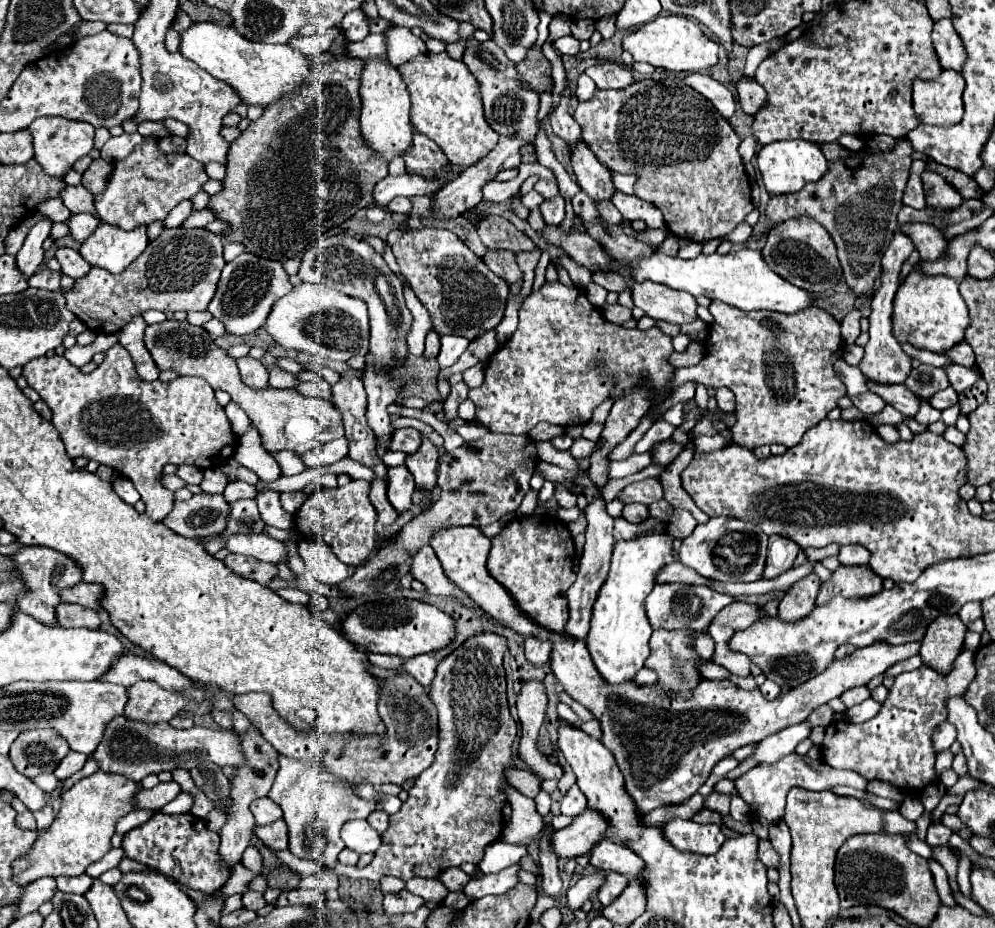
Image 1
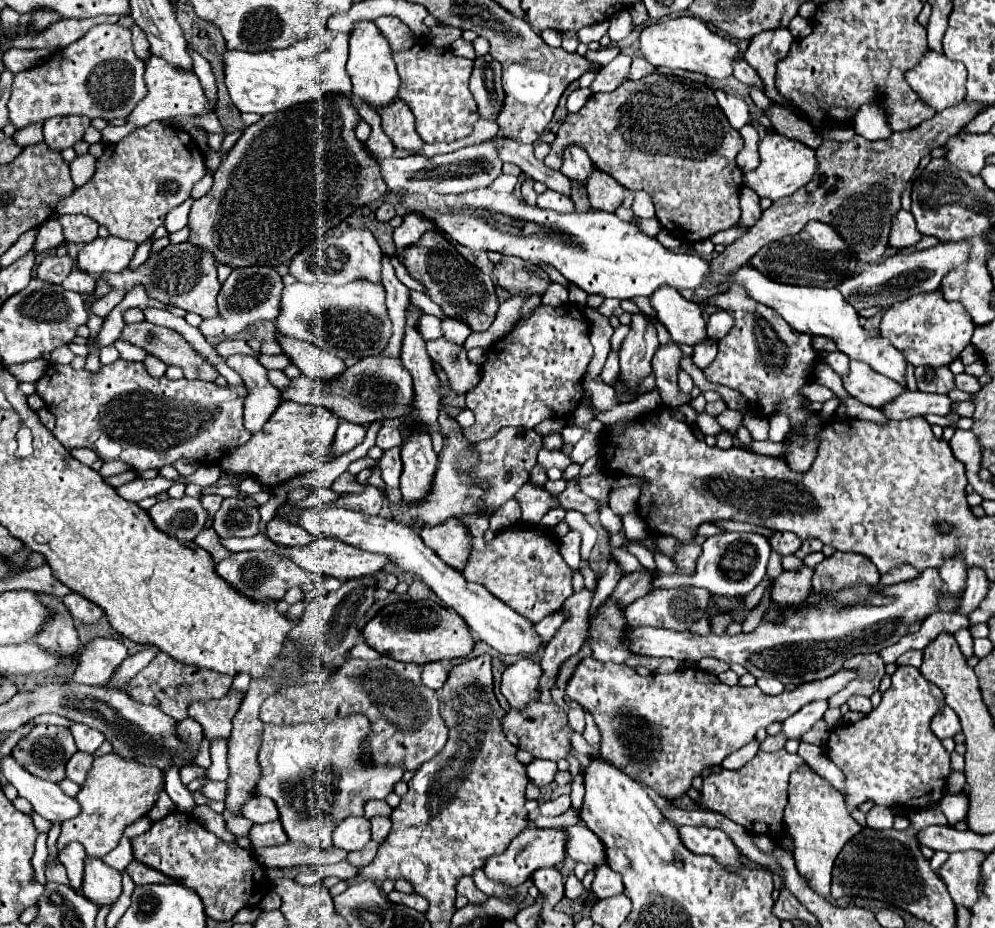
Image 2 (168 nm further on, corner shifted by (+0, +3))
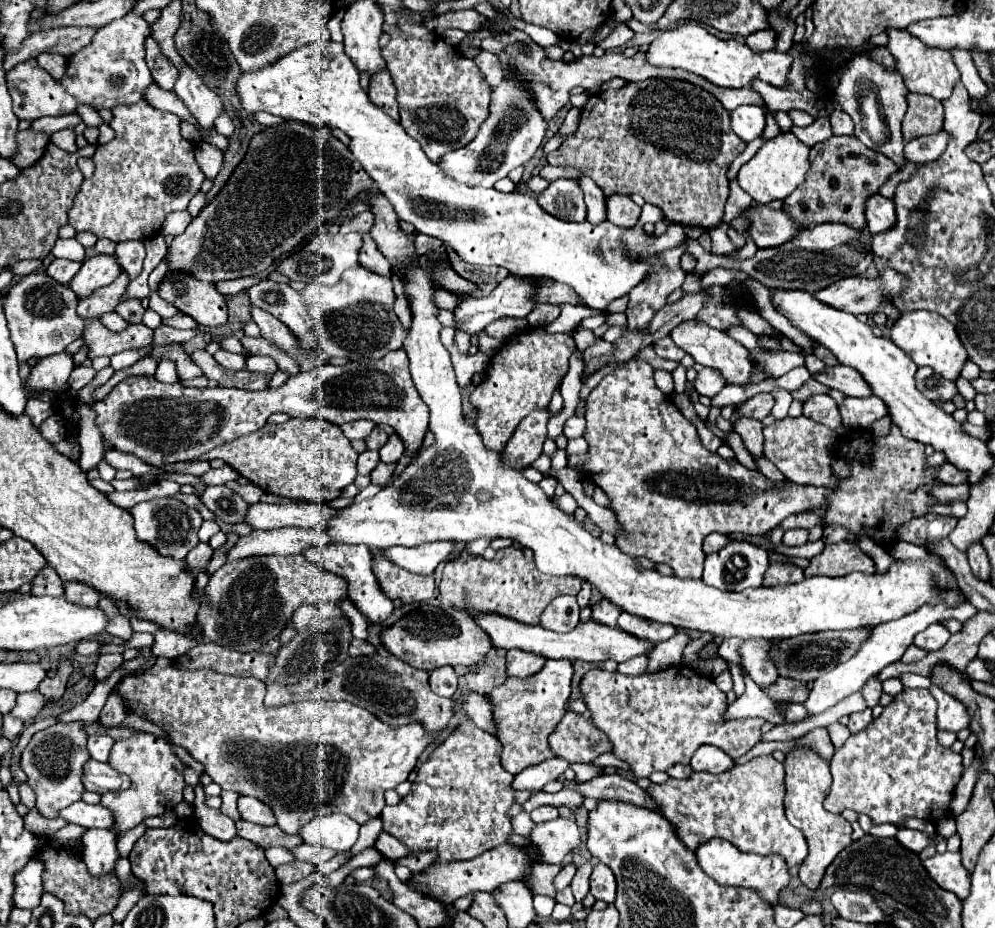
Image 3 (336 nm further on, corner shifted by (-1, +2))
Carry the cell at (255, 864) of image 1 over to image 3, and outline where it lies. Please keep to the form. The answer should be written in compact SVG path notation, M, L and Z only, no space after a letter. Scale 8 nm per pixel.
M199 782L194 788L195 793L195 819L199 821L201 829L219 839L219 841L231 841L237 833L235 833L235 821L225 817L221 811L215 811L215 809L209 809L205 807L205 793L204 786Z

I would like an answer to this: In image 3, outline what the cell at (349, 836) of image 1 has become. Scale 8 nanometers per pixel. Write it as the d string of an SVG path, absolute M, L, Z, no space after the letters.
M331 813L327 817L317 817L315 821L307 823L299 835L305 843L325 845L341 853L349 851L355 845L359 837L359 827L361 825L351 817L341 813Z

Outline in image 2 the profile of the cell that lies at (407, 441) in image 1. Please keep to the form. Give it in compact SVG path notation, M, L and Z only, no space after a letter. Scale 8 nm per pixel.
M384 424L384 426L378 430L378 436L376 436L376 446L378 446L378 448L386 450L386 448L392 448L392 446L398 446L400 442L402 442L400 428Z

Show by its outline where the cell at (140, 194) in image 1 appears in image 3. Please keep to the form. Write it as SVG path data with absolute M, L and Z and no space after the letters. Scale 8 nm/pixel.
M139 101L131 107L123 105L119 109L113 109L111 127L115 129L115 139L97 147L93 155L95 173L93 177L83 181L73 207L67 211L69 225L77 231L91 231L97 237L113 239L115 243L153 237L161 229L165 217L171 211L187 209L189 199L201 189L205 175L195 161L195 145L183 139L181 121L177 115L159 111L147 101Z

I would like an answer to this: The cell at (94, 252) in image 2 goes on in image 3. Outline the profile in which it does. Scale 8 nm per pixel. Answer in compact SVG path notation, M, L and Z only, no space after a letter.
M95 255L83 261L69 287L77 293L77 297L87 297L87 293L113 283L119 275L121 267L115 255Z

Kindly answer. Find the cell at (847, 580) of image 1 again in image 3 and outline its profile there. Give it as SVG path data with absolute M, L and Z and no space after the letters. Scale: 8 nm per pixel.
M837 543L837 545L825 545L823 553L811 559L809 567L805 569L805 577L815 577L815 575L843 577L853 571L873 575L875 563L861 549L855 549L855 545Z

